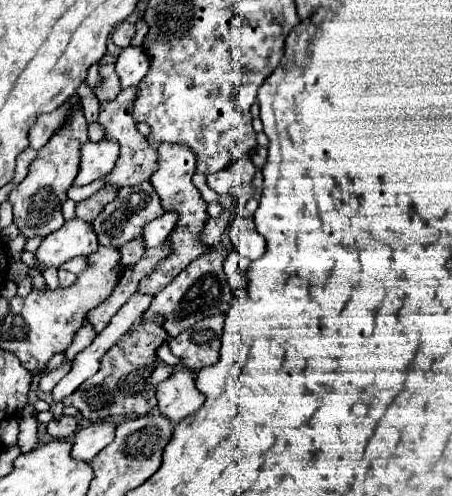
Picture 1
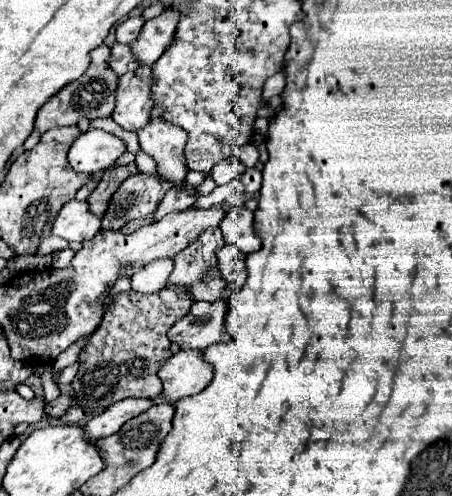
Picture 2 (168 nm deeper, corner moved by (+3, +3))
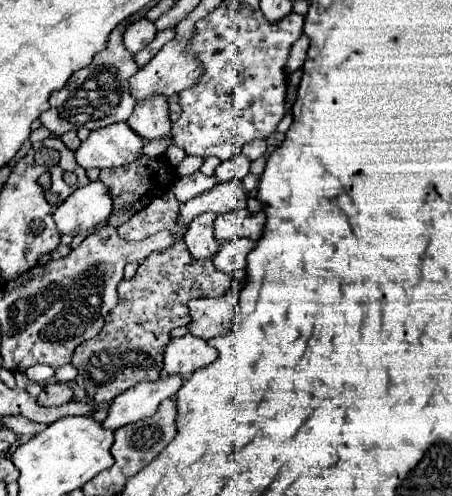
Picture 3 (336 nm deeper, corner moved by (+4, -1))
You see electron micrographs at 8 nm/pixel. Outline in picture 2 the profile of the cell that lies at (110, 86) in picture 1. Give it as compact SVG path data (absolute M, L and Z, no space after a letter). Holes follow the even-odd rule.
M115 42L113 48L111 48L111 58L109 58L109 66L121 76L125 72L131 72L139 66L139 60L133 56L131 48L125 46L125 44L119 44Z

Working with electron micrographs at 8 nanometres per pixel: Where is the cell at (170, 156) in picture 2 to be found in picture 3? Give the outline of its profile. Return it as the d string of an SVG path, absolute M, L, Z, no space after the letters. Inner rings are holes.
M156 96L152 100L136 104L132 116L128 118L128 126L144 142L152 142L152 140L158 140L158 138L172 138L172 134L170 134L172 122L168 118L166 98Z

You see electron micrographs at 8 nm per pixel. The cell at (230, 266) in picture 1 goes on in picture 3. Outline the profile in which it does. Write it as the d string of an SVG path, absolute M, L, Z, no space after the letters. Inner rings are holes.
M232 240L214 256L214 266L226 274L230 274L232 280L236 280L238 286L246 280L246 254L254 248L254 242L248 240Z

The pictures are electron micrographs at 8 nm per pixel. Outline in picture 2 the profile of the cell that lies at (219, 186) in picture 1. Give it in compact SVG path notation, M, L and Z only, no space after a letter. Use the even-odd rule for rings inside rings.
M229 156L227 160L219 162L213 170L211 170L211 176L215 180L215 184L227 184L231 178L235 176L241 176L245 170L245 166L241 164L241 160L237 156Z

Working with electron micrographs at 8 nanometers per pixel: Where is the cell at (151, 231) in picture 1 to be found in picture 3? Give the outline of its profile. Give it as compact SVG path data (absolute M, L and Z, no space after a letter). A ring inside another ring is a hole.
M200 172L192 174L192 176L186 176L186 178L178 178L170 192L176 196L178 202L186 202L186 200L192 200L204 192L208 192L212 186L216 184L216 178L214 176L204 176Z

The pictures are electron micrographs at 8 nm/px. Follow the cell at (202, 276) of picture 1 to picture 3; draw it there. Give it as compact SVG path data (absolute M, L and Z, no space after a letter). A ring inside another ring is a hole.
M206 212L202 216L196 216L184 234L186 248L192 258L214 258L218 252L218 242L214 238L214 218L216 214Z

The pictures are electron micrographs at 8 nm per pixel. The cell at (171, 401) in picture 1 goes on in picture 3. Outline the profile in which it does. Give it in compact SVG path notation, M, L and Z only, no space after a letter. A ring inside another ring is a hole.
M186 334L182 338L168 342L166 352L164 352L162 374L188 378L198 368L212 364L216 360L216 356L218 356L218 352L212 346L208 346L206 340Z

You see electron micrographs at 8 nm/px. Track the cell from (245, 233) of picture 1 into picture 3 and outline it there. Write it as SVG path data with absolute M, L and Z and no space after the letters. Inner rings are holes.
M234 210L228 214L216 216L214 222L214 236L222 244L228 244L234 238L248 238L248 240L258 240L262 236L266 224L264 212L248 212L248 210Z

